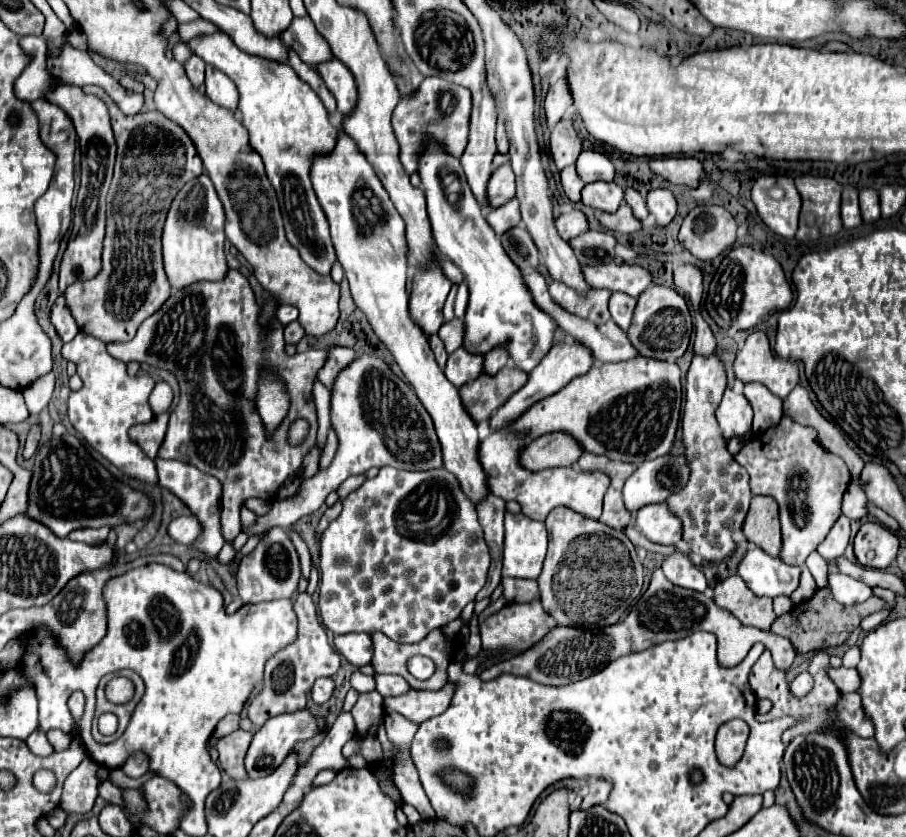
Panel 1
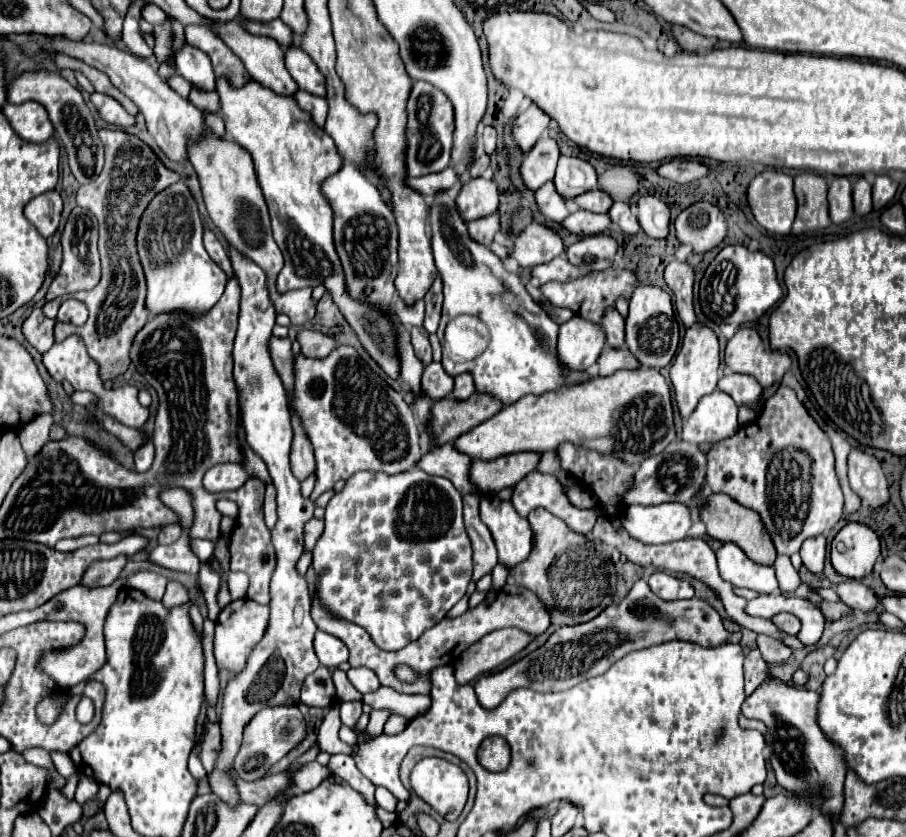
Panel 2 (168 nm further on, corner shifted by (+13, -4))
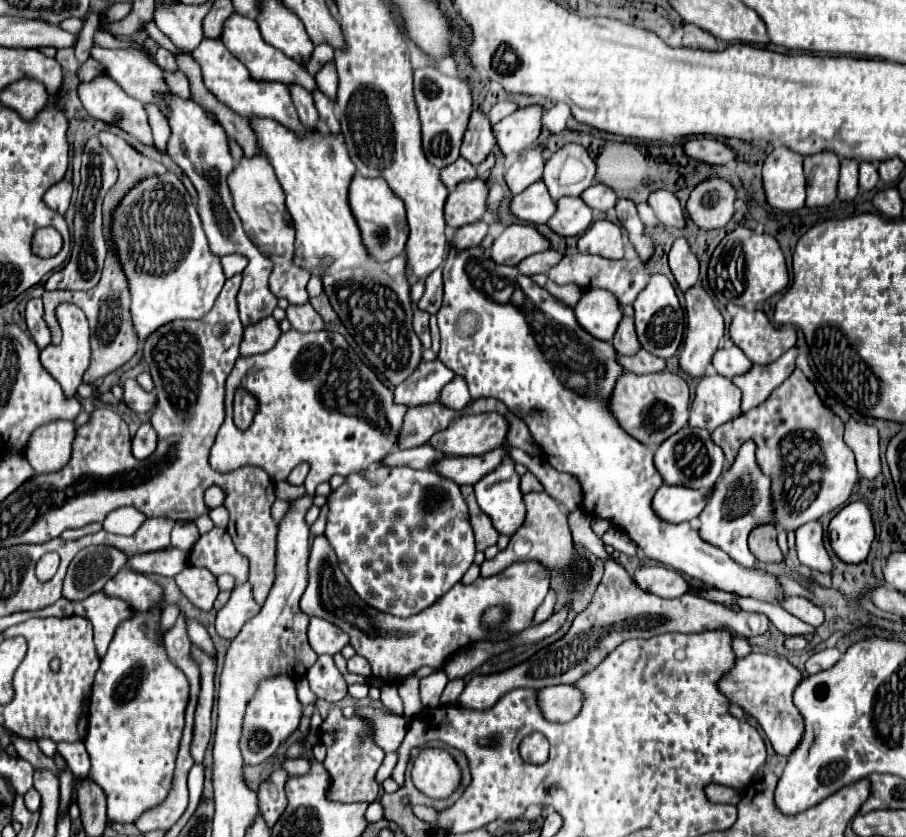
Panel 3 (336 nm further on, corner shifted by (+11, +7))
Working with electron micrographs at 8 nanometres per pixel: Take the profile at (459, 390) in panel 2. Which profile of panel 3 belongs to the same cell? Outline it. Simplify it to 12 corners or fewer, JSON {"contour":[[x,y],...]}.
{"contour":[[455,377],[439,395],[441,405],[461,411],[469,405],[467,385]]}

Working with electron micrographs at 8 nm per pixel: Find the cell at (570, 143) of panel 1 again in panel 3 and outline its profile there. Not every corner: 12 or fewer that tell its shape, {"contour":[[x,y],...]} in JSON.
{"contour":[[533,145],[505,171],[513,195],[543,175],[543,149]]}

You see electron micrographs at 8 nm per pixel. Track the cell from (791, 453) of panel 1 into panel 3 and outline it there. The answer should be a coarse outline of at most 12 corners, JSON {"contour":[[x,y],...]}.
{"contour":[[795,369],[717,427],[731,463],[757,443],[777,525],[839,509],[857,483],[843,421]]}

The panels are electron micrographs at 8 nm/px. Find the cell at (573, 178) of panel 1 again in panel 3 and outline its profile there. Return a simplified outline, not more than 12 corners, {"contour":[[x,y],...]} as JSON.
{"contour":[[543,181],[511,199],[509,211],[523,223],[543,225],[555,201]]}

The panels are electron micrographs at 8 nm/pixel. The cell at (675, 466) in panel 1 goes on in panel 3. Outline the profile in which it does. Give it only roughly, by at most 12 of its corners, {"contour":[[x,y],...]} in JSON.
{"contour":[[683,427],[655,453],[669,485],[709,491],[723,451],[707,429]]}

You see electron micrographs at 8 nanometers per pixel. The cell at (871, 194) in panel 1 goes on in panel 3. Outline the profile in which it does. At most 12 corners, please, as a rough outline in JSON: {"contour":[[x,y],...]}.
{"contour":[[859,165],[859,187],[871,191],[879,181],[875,165]]}

